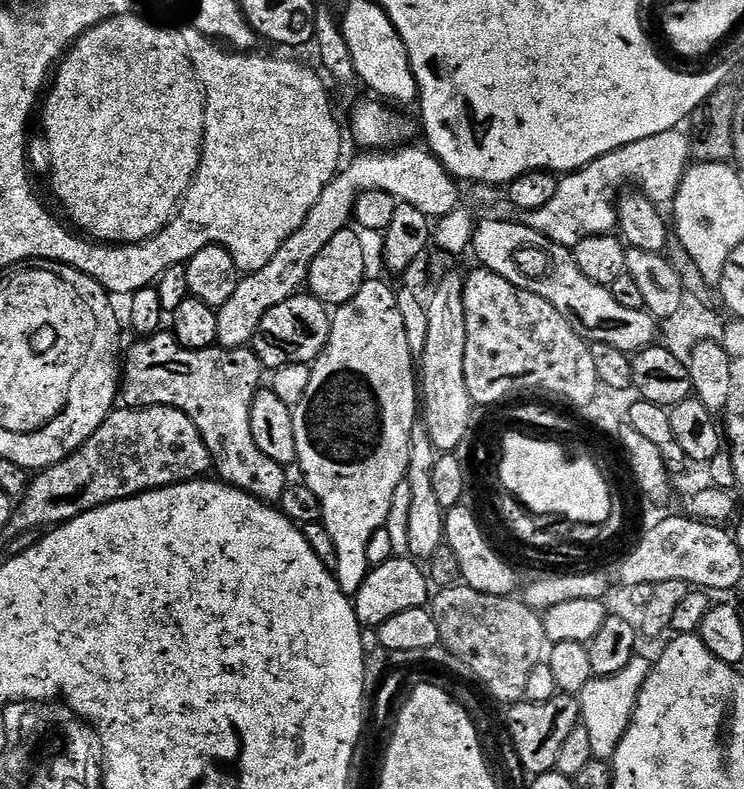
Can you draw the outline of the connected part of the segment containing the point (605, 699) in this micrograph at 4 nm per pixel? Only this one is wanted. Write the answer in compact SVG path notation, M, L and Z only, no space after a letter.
M640 654L633 656L626 670L618 670L618 674L591 679L578 695L580 718L586 733L589 734L590 750L595 759L611 761L618 742L626 734L628 724L632 720L632 711L636 708L636 700L640 697L644 685L646 664L644 668L642 656Z

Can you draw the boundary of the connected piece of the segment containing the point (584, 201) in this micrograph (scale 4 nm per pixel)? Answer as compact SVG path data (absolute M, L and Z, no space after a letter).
M673 130L630 142L590 162L579 172L567 173L559 181L554 198L546 206L523 213L523 224L550 238L550 242L572 250L576 244L591 236L607 236L617 231L616 191L623 184L640 184L639 191L655 205L671 205L690 164L690 140L682 133Z

